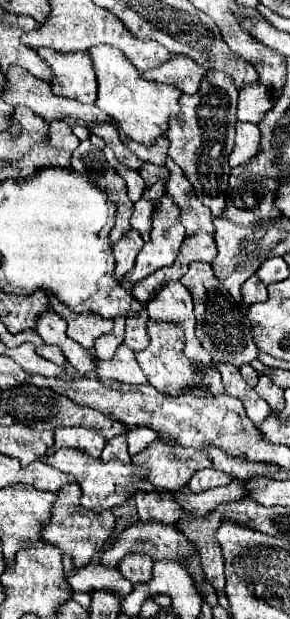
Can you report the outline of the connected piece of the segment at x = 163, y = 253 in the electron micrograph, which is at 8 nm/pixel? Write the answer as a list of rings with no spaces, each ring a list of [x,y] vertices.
[[[170,195],[160,197],[160,205],[156,209],[156,215],[152,219],[152,239],[142,247],[138,253],[136,265],[132,267],[132,273],[120,281],[120,285],[136,285],[150,273],[172,265],[176,259],[176,253],[180,251],[180,245],[184,241],[184,227],[178,221],[178,205],[174,205]]]

